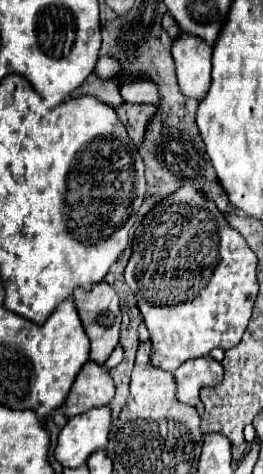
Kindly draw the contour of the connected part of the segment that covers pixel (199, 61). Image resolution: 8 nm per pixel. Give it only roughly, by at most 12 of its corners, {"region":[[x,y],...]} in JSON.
{"region":[[194,35],[172,45],[178,85],[200,101],[212,83],[212,47]]}

